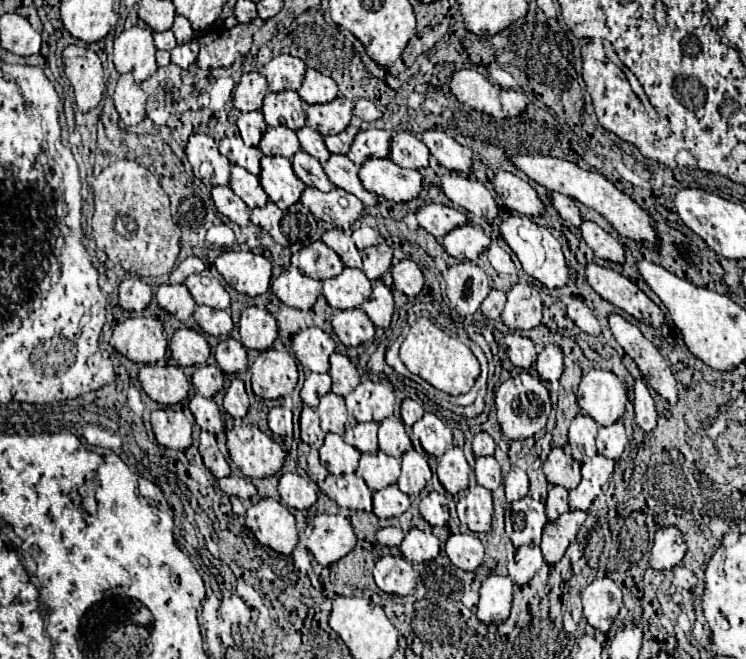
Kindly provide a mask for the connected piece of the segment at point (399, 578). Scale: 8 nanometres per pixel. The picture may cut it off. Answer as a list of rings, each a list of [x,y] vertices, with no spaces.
[[[383,556],[373,568],[373,576],[377,586],[387,594],[407,596],[415,588],[415,572],[405,558]]]

